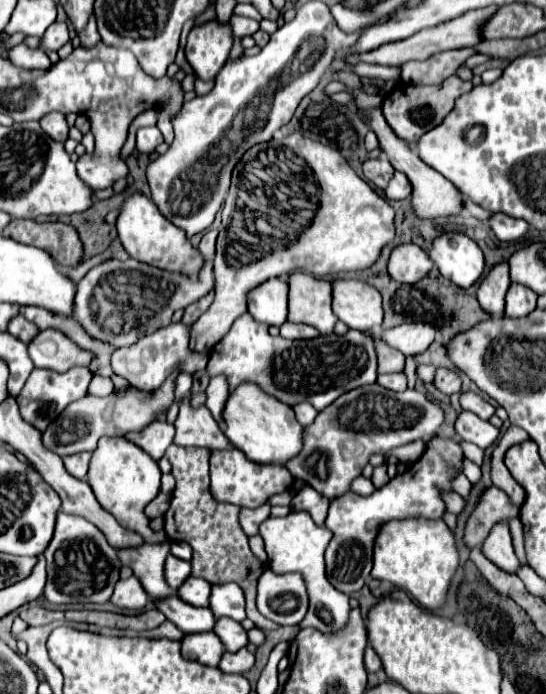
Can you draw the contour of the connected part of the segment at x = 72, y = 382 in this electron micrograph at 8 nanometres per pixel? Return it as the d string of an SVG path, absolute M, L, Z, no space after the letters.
M72 367L64 373L58 371L50 371L50 369L34 369L22 389L22 393L18 395L18 405L20 405L20 415L24 417L24 421L28 421L32 427L36 427L38 431L44 431L52 419L56 419L68 403L78 401L82 397L88 395L88 385L92 381L92 373L86 367Z

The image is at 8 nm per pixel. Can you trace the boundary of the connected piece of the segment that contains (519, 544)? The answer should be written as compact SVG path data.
M518 519L510 521L510 533L512 533L512 539L514 539L514 551L516 551L518 559L520 559L520 563L528 565L526 551L524 551L524 529L522 529L522 523Z

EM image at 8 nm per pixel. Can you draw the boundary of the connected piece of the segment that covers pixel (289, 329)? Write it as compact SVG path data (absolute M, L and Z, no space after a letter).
M286 321L286 323L280 327L280 335L286 337L286 339L314 339L314 337L318 337L320 333L318 333L314 327L310 327L310 325Z

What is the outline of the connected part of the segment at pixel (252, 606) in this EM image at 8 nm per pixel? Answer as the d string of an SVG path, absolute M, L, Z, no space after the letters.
M170 445L166 451L166 457L172 465L172 475L176 479L176 489L172 491L170 507L164 515L164 529L170 541L186 541L192 545L192 575L202 577L212 585L220 583L238 583L246 595L246 615L254 621L254 625L262 631L276 631L280 625L274 621L268 621L260 611L256 609L256 585L260 575L268 569L252 551L248 545L248 537L240 529L240 507L218 503L212 499L208 487L206 487L206 473L208 473L208 457L210 449L184 449L178 445Z

